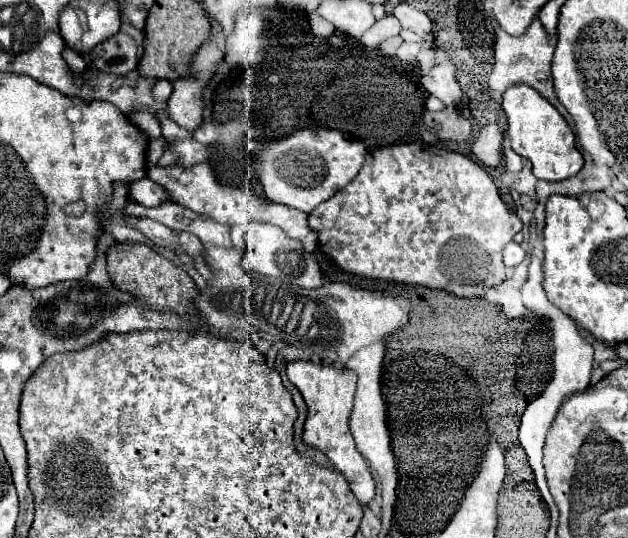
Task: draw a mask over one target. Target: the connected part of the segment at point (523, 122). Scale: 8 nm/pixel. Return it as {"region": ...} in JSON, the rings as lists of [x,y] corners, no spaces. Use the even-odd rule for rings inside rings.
{"region":[[[511,86],[503,94],[503,110],[507,114],[507,136],[511,138],[511,148],[529,158],[533,164],[533,176],[547,182],[557,182],[575,176],[583,168],[583,156],[575,148],[575,134],[567,126],[565,118],[531,86]]]}

